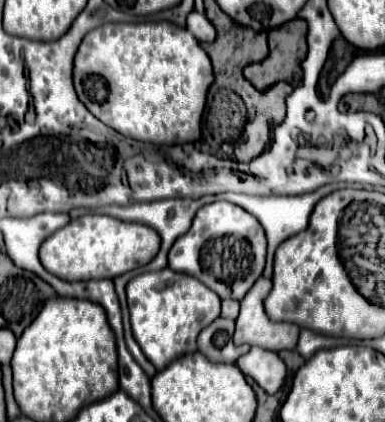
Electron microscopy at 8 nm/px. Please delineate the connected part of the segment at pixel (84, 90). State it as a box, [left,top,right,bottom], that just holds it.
[73,21,213,145]

